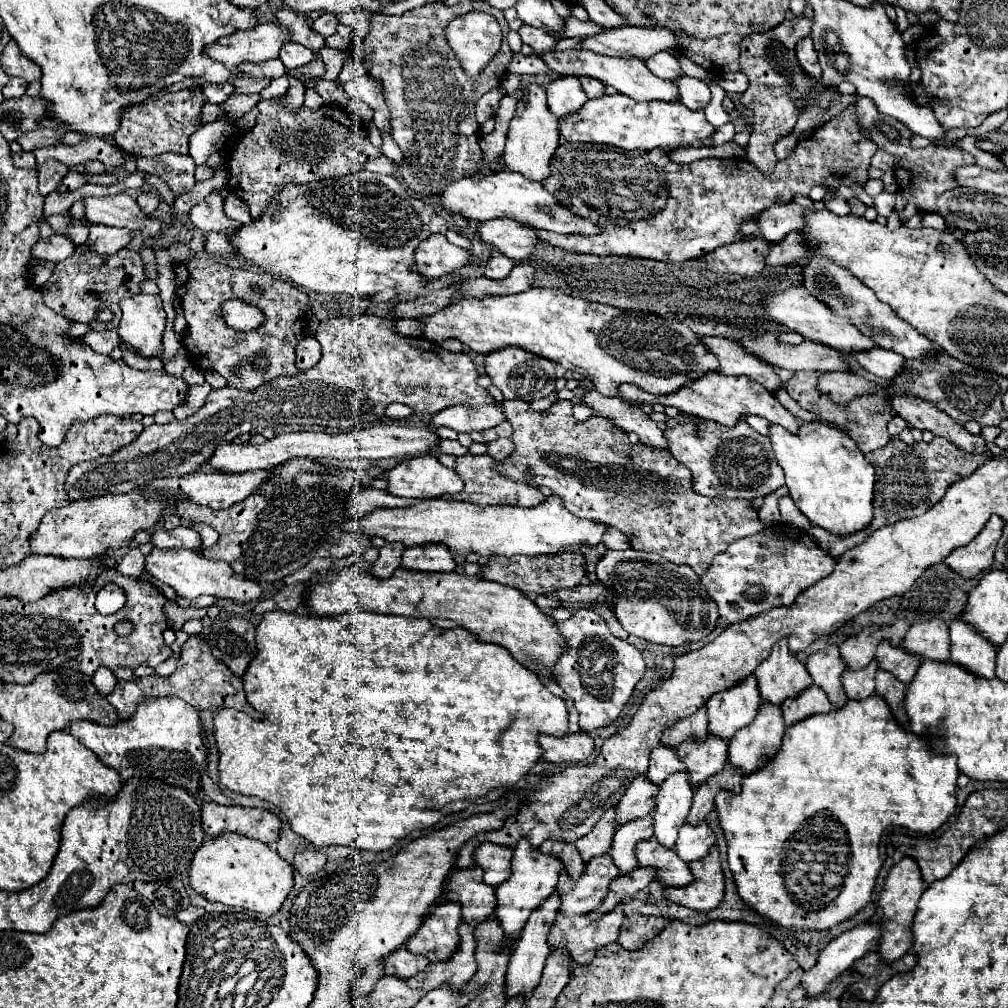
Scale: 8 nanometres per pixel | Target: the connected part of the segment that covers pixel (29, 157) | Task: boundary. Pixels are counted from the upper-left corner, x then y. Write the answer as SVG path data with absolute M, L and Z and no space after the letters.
M20 152L20 154L14 154L12 158L14 158L16 168L26 168L26 170L34 168L34 170L38 170L38 160L36 160L34 152Z

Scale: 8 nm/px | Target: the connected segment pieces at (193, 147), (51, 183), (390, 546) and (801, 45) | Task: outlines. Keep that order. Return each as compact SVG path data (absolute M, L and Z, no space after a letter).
M221 118L198 128L189 138L189 154L197 166L205 164L211 154L218 152L235 132L234 124Z
M54 158L46 160L44 164L40 164L40 176L38 176L38 180L40 180L38 190L40 190L40 194L46 196L48 192L58 190L64 174L68 174L68 172L70 172L70 166L62 164L62 162L54 160Z
M386 542L386 544L380 548L380 556L378 556L378 560L374 562L372 574L378 576L378 578L388 578L388 576L392 576L392 572L402 564L402 552L404 552L404 550L406 550L404 544Z
M806 36L802 38L798 44L796 44L796 56L800 58L800 66L814 78L820 78L820 64L818 64L818 56L816 56L816 50L812 46L812 36Z

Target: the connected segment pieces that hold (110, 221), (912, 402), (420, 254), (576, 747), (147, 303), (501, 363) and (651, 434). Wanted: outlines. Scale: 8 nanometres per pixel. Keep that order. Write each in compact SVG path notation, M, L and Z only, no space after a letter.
M124 192L104 198L84 198L84 210L90 224L132 228L136 232L144 232L146 236L156 236L160 230L160 222L144 216L136 200Z
M896 394L888 398L894 412L900 418L904 418L912 428L930 430L936 436L944 436L946 440L950 440L958 448L964 448L966 452L980 452L980 454L992 456L982 436L970 434L964 426L956 424L946 412L940 412L938 408L934 408L932 402L926 402L912 394Z
M432 234L422 240L416 250L416 266L424 278L440 278L456 268L464 266L470 258L470 252L458 248L446 240L444 234Z
M584 732L566 734L562 738L540 734L538 744L548 762L586 762L594 748L592 738Z
M136 294L120 300L122 320L118 334L142 356L152 358L162 352L162 332L166 326L166 312L158 294Z
M504 346L502 350L494 350L486 354L486 374L492 378L494 386L498 386L504 394L504 398L516 398L516 400L538 400L550 396L556 388L556 372L554 362L542 356L536 356L532 352L526 352L518 346Z
M598 390L586 392L582 404L586 404L594 412L594 416L602 416L610 420L620 430L636 432L642 444L648 444L654 448L666 448L662 430L656 426L656 422L648 414L642 412L640 406L626 402L620 396L604 396Z

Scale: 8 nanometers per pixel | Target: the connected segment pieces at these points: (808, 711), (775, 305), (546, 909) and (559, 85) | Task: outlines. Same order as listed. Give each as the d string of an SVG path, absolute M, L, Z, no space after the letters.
M808 686L804 692L800 692L794 698L784 700L782 704L786 726L792 726L794 722L804 720L806 716L830 712L830 710L832 710L832 704L820 686Z
M794 286L786 292L776 292L774 296L768 296L766 306L768 306L768 314L770 314L768 318L770 320L788 326L788 330L802 334L806 340L826 344L826 346L836 348L844 354L864 352L864 350L870 350L870 348L878 346L872 338L864 336L848 318L838 316L836 312L832 312L832 308L828 308L822 300L812 296L804 286Z
M552 892L528 918L526 926L522 928L522 934L512 950L512 956L510 956L510 964L508 964L508 972L506 972L506 994L508 996L516 996L520 992L524 994L530 994L534 990L534 986L540 982L540 976L542 976L542 970L544 970L544 962L550 954L550 946L548 946L548 930L552 926L552 920L556 918L556 912L558 912L558 906L560 906L560 894L558 892Z
M574 76L554 78L546 86L546 94L548 94L548 108L560 118L566 116L568 112L576 112L588 100L580 80Z

